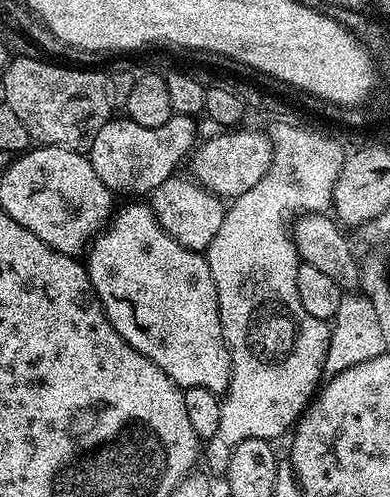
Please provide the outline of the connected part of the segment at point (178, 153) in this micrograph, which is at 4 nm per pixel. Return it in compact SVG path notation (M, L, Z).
M174 113L161 127L145 128L128 117L112 118L91 138L87 158L97 177L112 192L150 192L176 172L176 165L194 150L197 143L198 122L192 114Z

